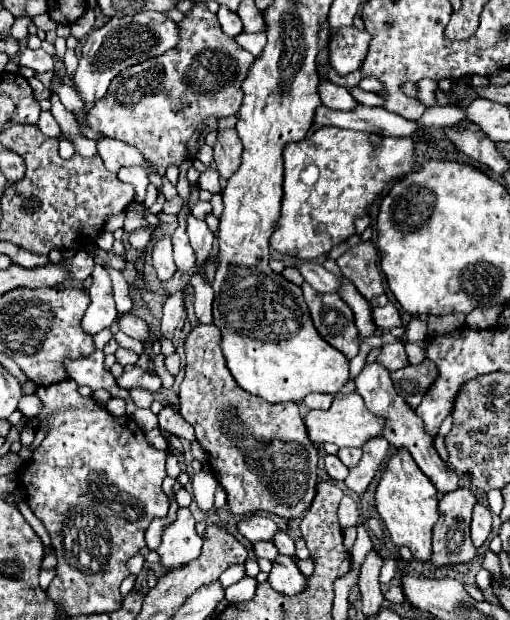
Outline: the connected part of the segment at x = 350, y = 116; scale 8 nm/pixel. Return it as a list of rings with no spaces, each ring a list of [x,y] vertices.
[[[322,105],[316,111],[314,125],[310,131],[316,131],[324,125],[352,131],[368,131],[376,135],[392,135],[392,137],[410,137],[422,129],[418,121],[408,121],[406,117],[390,113],[384,107],[366,107],[366,105],[358,105],[354,111],[326,109]]]

